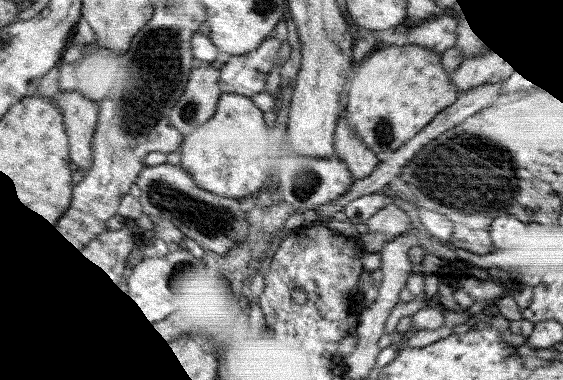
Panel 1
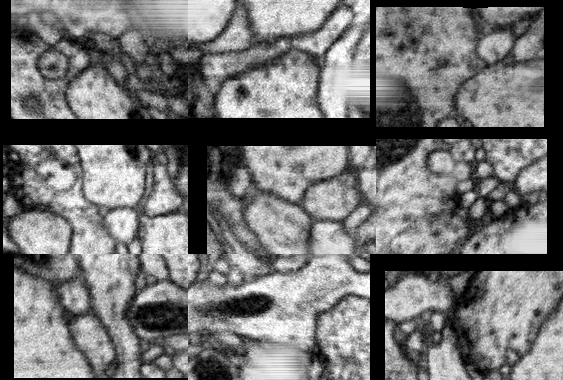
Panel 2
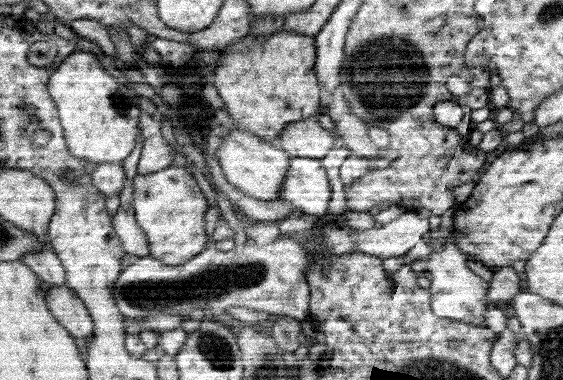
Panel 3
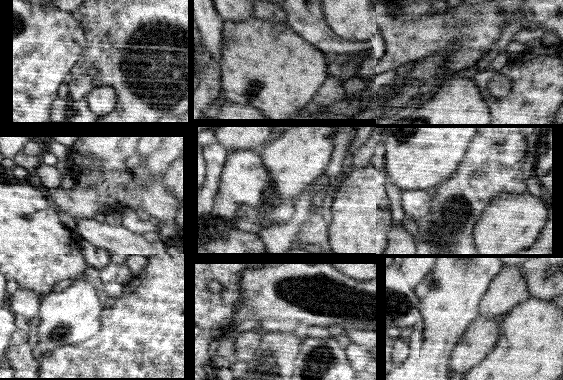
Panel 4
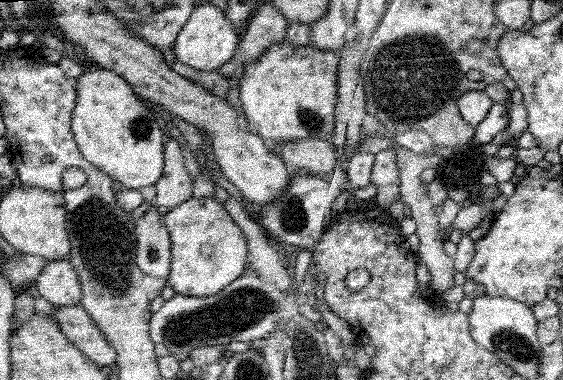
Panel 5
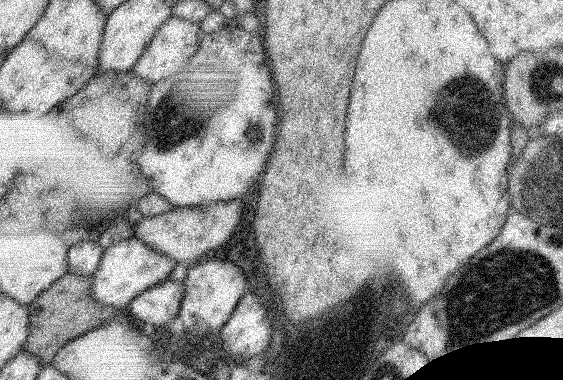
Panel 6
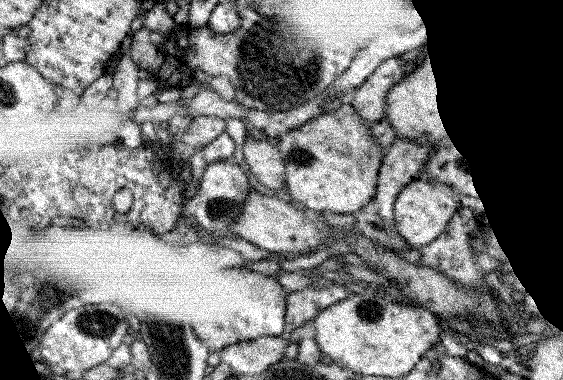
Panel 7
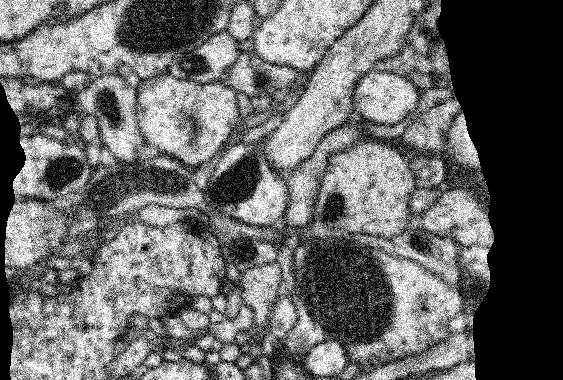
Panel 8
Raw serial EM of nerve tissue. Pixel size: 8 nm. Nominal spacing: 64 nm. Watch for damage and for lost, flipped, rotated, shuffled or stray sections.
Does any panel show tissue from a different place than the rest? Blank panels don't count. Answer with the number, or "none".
6

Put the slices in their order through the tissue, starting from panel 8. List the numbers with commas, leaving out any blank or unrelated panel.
8, 1, 5, 7, 4, 3, 2

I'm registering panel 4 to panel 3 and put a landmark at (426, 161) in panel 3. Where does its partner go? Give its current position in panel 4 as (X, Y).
(102, 167)

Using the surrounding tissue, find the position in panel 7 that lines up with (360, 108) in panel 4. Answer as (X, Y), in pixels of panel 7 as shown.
(333, 262)

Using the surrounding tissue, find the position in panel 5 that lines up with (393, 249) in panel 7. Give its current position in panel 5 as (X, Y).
(186, 80)

